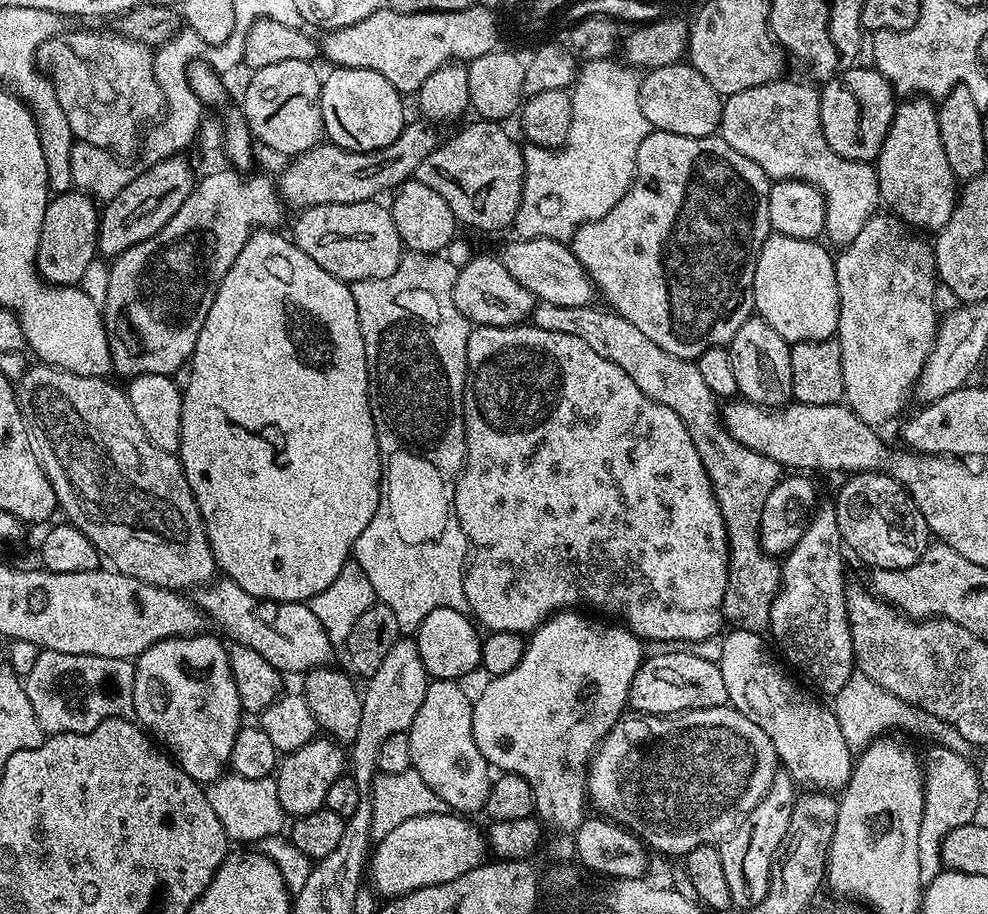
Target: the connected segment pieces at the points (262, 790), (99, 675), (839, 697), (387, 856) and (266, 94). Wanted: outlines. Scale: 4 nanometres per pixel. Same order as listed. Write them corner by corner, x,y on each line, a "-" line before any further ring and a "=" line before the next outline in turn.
225,774
205,787
207,801
218,815
229,839
236,842
261,842
274,834
283,831
286,813
278,798
278,788
275,777
266,779
242,778
235,774
=
41,651
34,668
23,677
26,698
30,698
30,706
34,706
34,718
38,718
38,726
42,726
45,734
57,732
89,732
104,720
115,716
135,717
134,710
134,670
132,660
122,658
102,658
86,654
58,654
=
854,674
849,678
840,692
834,696
830,707
833,714
837,716
838,725
842,728
846,746
851,750
863,750
882,736
895,732
909,732
912,736
921,736
922,739
928,740
927,742
935,742
942,747
948,747
962,756
969,755
968,740
962,738
962,734
954,730
954,726
950,726
945,720
934,718
934,714
926,714
926,710
914,704
902,702
902,698
890,694
890,690
882,690
878,682
870,682
870,678
865,676
=
441,811
406,818
375,845
370,856
370,880
372,876
371,887
380,896
395,898
426,886
454,882
454,878
470,874
470,870
489,859
490,849
482,828
471,824
467,815
=
274,62
274,66
262,66
251,73
248,85
244,88
244,108
242,115
253,137
260,140
272,152
281,152
284,158
295,158
321,143
325,135
324,119
320,109
321,73
316,73
309,62

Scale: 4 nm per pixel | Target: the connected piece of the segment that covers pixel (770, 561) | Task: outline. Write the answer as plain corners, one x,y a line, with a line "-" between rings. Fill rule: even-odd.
540,302
533,310
530,320
535,327
542,330
565,332
574,334
574,338
582,338
586,346
590,346
590,350
622,366
622,370
626,370
626,374
634,378
634,386
638,386
642,394
646,394
654,402
662,402
662,406
670,406
670,410
674,410
674,414
682,418
694,442
694,450
698,450
698,458
702,458
702,466
706,466
706,474
710,478
716,501
722,510
722,518
728,535
728,581
723,602
725,621
737,629
763,633
769,627
771,604
780,592
781,565
760,546
760,519
762,518
762,506
766,506
766,497
782,479
782,466
774,462
774,458
760,454
758,450
747,448
724,429
722,412
718,407
718,397
712,393
710,386
706,386
706,381
702,379
702,373
698,371
695,360
683,360
674,354
666,354
666,350
662,350
662,346
654,346
654,342
650,342
650,338
646,338
646,334
642,334
642,330
638,330
634,322
626,322
626,318
622,318
617,312
607,307
596,307
592,304
558,306

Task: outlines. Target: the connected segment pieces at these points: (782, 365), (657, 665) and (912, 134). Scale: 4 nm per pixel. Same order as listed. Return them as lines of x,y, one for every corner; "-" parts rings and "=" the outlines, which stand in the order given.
753,314
749,320
742,322
742,326
738,326
738,334
734,334
730,351
734,378
738,378
738,393
743,399
769,410
779,410
792,400
790,345
759,314
=
660,652
640,663
638,674
630,682
628,708
646,716
669,716
691,708
713,708
728,704
722,670
715,659
695,656
692,652
=
908,98
897,103
888,136
874,161
880,198
885,205
888,203
887,211
891,215
899,216
913,229
929,228
929,233
932,234
939,232
942,226
946,226
946,222
950,222
950,214
958,199
958,181
950,170
950,162
946,162
946,150
942,150
936,110
937,105
928,98

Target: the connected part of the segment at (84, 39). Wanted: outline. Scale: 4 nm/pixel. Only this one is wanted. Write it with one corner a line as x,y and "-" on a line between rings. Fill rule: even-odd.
65,30
42,42
36,62
58,94
73,137
79,143
105,148
117,158
129,158
141,151
144,124
159,121
166,105
156,81
153,49
111,34

